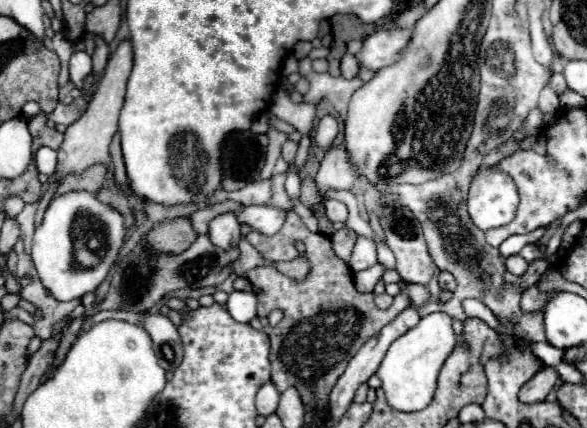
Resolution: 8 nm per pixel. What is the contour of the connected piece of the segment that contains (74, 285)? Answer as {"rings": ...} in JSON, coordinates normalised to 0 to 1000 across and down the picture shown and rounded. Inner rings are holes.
{"rings":[[[121,449],[90,463],[77,491],[73,523],[56,551],[53,603],[66,654],[101,706],[118,706],[162,682],[182,650],[189,617],[199,607],[210,575],[210,551],[210,505],[199,491],[172,477],[158,453]]]}

